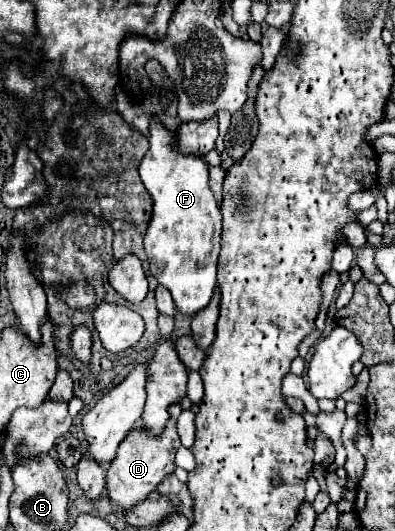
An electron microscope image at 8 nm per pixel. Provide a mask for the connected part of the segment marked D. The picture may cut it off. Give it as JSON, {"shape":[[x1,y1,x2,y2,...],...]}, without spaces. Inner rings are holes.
{"shape":[[173,403,169,407,169,421,165,423,165,429,161,435,153,435,147,429,139,427,133,429,119,445,115,459,107,467,107,491,109,499,115,501,121,509,129,509,137,501,147,499,149,493,157,489,157,485,175,471,175,451,181,447,175,421,181,415,181,405]]}

